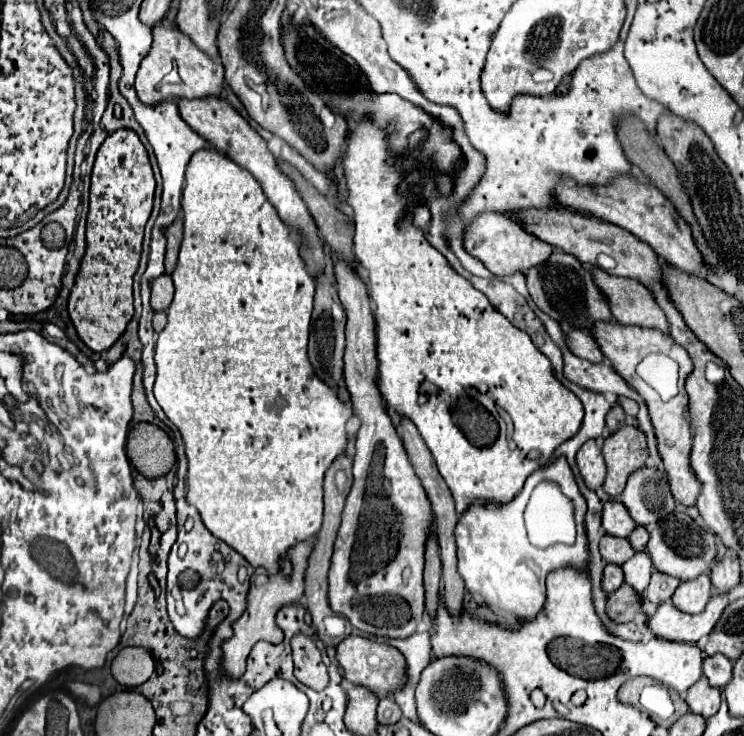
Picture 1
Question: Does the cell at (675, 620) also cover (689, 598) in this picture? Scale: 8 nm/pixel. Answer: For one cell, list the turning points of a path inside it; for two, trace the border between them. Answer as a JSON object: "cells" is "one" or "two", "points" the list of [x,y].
{"cells":"two","points":[[670,601],[684,613],[699,615],[704,612],[708,601],[710,601],[714,593]]}

